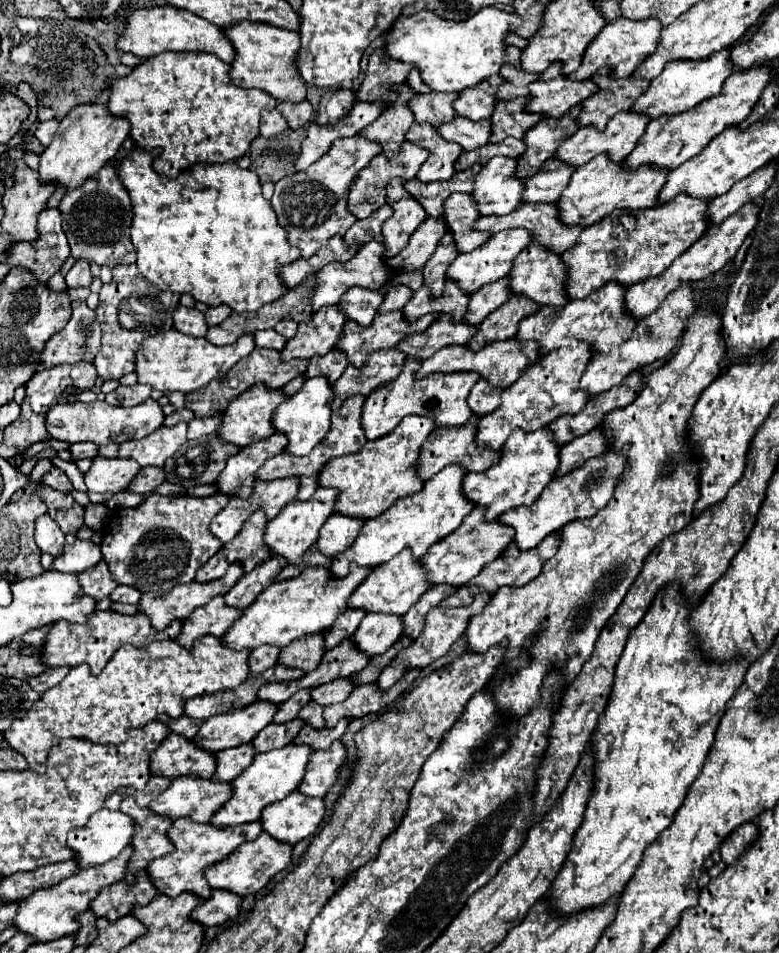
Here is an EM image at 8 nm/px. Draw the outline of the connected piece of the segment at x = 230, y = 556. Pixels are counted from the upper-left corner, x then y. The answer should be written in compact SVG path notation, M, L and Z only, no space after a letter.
M263 510L253 512L241 532L227 544L221 546L221 550L203 564L195 576L195 582L211 582L217 578L223 578L227 568L237 562L243 568L243 574L251 572L259 562L267 560L271 554L267 552L267 546L263 546L263 530L265 530L267 518Z

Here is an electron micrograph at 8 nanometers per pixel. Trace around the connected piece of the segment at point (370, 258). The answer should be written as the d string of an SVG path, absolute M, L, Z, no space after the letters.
M377 240L367 242L367 246L361 246L361 250L345 264L327 264L323 270L315 274L315 292L311 296L311 308L319 310L321 306L331 306L337 304L341 294L347 292L351 286L363 286L369 290L379 290L395 272L387 268L383 260L383 244Z

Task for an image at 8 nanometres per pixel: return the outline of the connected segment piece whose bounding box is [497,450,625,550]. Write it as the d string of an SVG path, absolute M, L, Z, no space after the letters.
M607 450L605 454L587 460L581 468L573 470L571 474L551 480L547 490L543 490L543 494L539 494L539 498L535 500L533 506L521 506L519 510L503 512L497 520L515 530L513 542L517 544L519 550L535 548L545 536L557 532L567 522L573 522L579 518L591 518L597 510L601 510L611 500L615 484L619 480L619 474L625 468L623 454L625 454L625 450L623 452Z

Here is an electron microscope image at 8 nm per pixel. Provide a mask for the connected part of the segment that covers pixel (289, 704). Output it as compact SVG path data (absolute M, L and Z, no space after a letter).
M299 690L299 694L291 696L291 698L289 698L287 702L283 702L283 704L279 704L277 714L273 716L273 724L285 724L285 722L297 718L299 708L301 708L303 704L307 704L309 700L311 700L309 690Z

